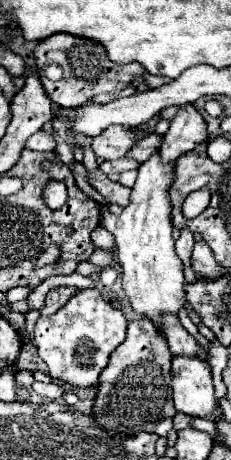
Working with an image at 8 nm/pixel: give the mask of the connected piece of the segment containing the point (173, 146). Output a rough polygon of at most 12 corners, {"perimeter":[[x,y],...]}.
{"perimeter":[[182,106],[158,150],[170,164],[208,140],[202,114]]}

